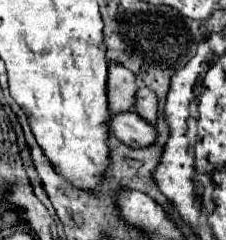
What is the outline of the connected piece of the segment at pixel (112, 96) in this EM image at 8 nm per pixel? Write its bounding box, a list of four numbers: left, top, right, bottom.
[108,64,136,112]

